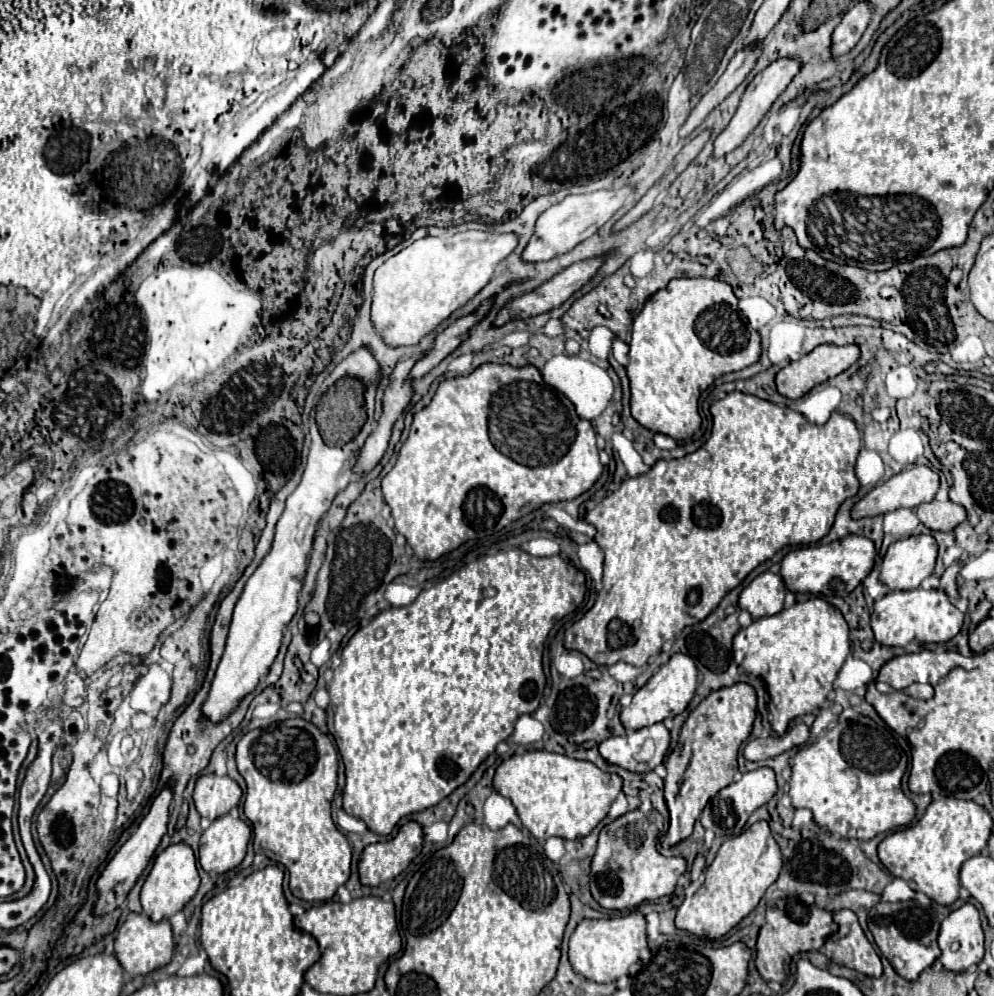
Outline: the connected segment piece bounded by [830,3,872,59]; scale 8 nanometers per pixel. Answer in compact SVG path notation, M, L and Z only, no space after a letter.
M860 3L844 13L840 25L832 33L832 45L830 45L832 59L846 55L858 43L858 39L862 37L862 33L870 23L870 15L872 11L868 3Z

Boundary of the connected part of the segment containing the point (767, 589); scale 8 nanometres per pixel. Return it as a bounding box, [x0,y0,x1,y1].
[738,571,788,619]

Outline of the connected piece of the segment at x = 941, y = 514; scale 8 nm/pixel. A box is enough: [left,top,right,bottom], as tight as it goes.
[916,499,966,531]

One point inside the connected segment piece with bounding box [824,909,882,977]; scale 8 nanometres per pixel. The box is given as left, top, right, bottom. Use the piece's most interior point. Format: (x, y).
(849, 947)

